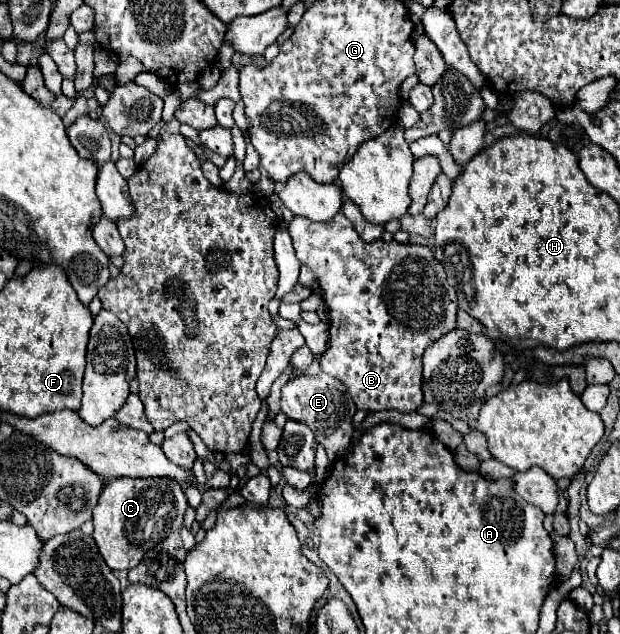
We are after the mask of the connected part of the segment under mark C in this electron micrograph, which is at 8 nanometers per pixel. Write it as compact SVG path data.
M115 479L107 483L99 495L99 503L93 509L93 539L99 547L99 553L103 555L105 563L115 569L133 569L149 549L153 549L153 543L159 543L165 539L165 535L179 531L183 527L183 517L189 503L185 497L185 491L181 483L173 483L173 479Z

